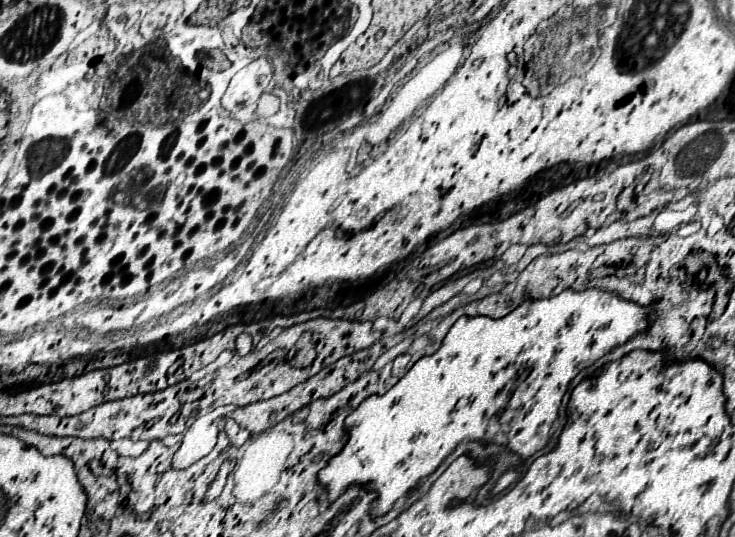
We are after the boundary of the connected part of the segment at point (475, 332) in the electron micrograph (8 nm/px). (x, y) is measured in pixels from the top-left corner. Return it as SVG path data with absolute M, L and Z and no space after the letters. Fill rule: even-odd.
M568 289L552 299L526 301L504 319L460 317L434 355L416 361L388 393L368 397L346 417L350 439L342 453L330 459L328 467L318 473L320 483L328 487L328 501L340 497L352 483L368 483L380 493L372 513L384 515L398 497L408 495L408 491L428 477L464 439L502 443L524 459L530 457L546 445L550 427L558 417L560 401L572 377L590 367L616 345L622 345L636 333L646 331L648 313L650 309L624 301L614 293L598 289L576 293Z

